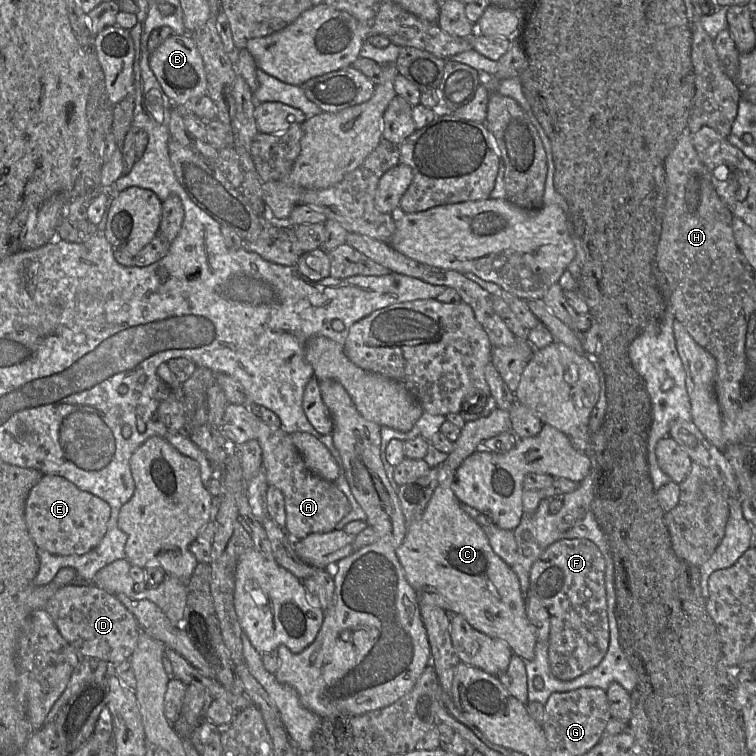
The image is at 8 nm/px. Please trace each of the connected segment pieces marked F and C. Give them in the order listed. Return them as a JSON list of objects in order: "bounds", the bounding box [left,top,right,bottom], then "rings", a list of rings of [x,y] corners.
[{"bounds":[529,538,610,681],"rings":[[[583,538],[553,543],[532,565],[529,590],[539,598],[550,615],[549,661],[554,676],[569,681],[596,667],[606,655],[610,641],[605,559],[599,548],[592,541]]]},{"bounds":[396,408,538,660],"rings":[[[496,408],[486,417],[465,422],[459,438],[453,443],[453,450],[440,467],[439,484],[419,519],[407,525],[406,535],[396,550],[406,580],[419,595],[427,595],[433,604],[444,611],[463,616],[476,630],[493,638],[503,640],[514,654],[522,659],[532,660],[538,642],[534,626],[526,613],[526,602],[521,592],[517,575],[492,549],[482,528],[462,509],[462,503],[452,491],[451,484],[460,464],[476,450],[482,448],[485,440],[511,429],[509,412]]]}]

